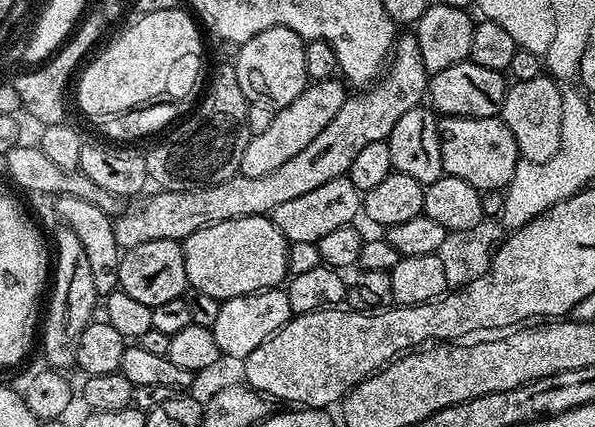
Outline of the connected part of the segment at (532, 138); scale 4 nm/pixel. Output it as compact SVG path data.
M540 74L537 78L516 80L508 87L501 119L505 122L505 126L509 126L509 130L513 134L513 142L517 142L517 150L522 159L540 164L541 162L549 162L549 158L553 158L553 154L557 154L557 150L561 146L562 117L563 99L561 98L561 90L556 86L550 75Z

